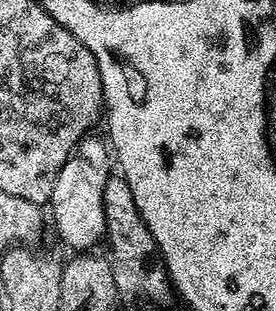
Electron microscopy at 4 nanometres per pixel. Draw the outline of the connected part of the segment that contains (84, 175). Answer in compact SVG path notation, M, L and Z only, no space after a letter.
M86 135L73 155L63 163L51 191L48 208L53 209L53 223L57 233L73 248L73 251L93 251L106 236L104 213L104 188L111 176L109 149L101 137Z

